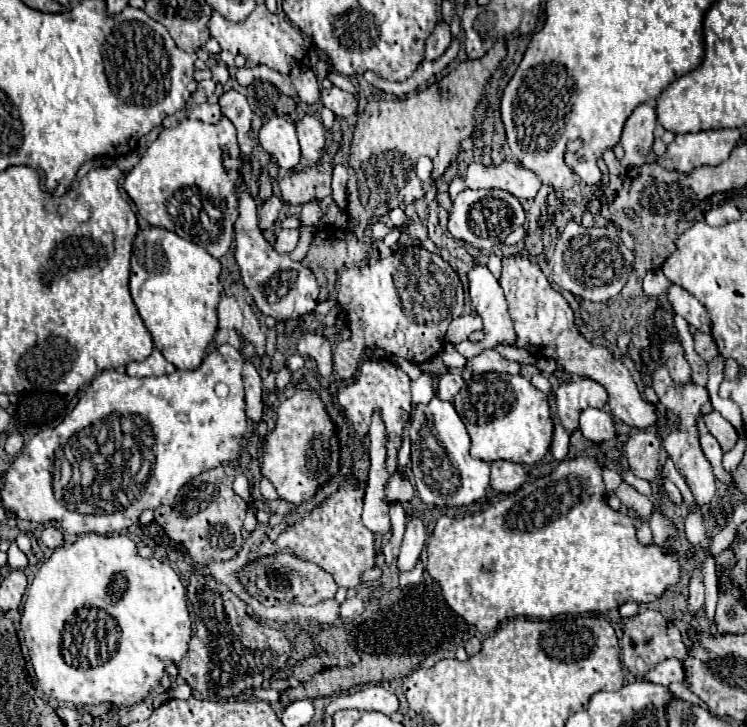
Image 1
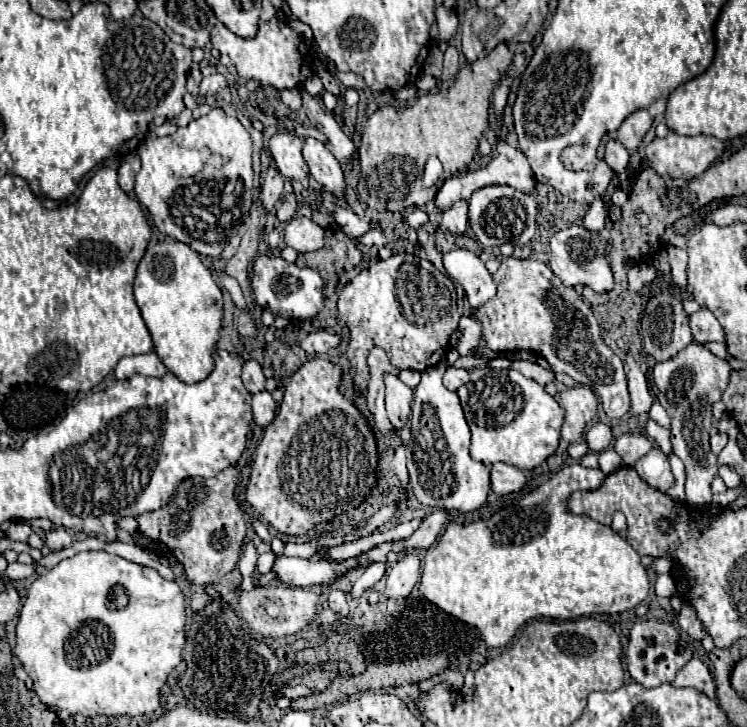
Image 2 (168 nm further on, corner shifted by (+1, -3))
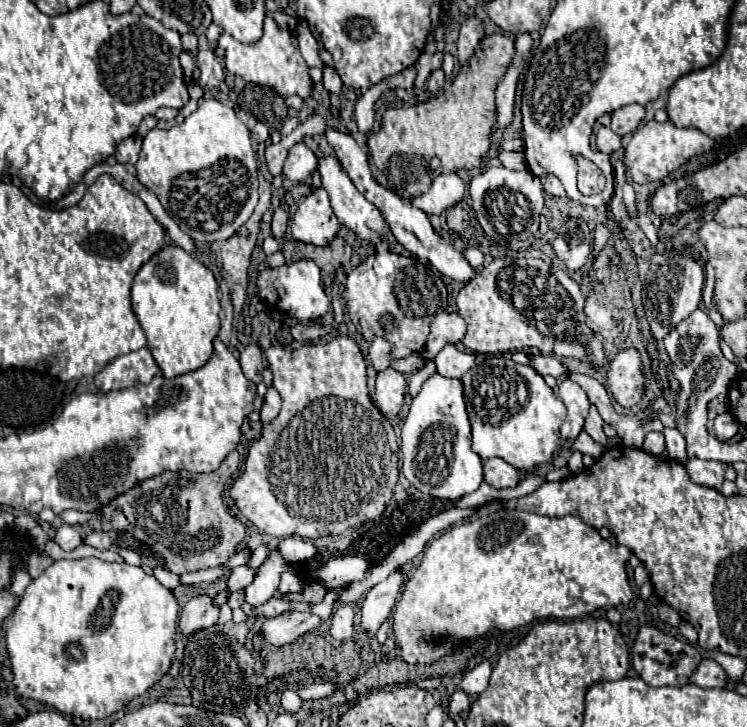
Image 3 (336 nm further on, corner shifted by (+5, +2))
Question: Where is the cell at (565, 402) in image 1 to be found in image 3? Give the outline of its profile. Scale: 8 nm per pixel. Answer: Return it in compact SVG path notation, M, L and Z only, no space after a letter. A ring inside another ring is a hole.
M563 379L559 385L559 395L561 401L567 407L567 421L571 423L571 437L577 437L583 429L585 417L589 413L589 399L585 395L585 391L571 379Z

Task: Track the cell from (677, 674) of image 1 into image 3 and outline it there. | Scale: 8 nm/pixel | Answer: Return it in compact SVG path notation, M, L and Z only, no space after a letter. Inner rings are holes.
M703 659L695 673L689 677L691 683L699 685L699 687L725 687L727 685L727 673L713 661L713 659Z

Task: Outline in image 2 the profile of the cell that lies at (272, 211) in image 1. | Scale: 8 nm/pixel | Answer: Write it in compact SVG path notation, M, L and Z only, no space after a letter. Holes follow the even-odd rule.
M269 166L265 172L265 182L261 186L263 208L273 210L277 200L281 200L281 194L283 194L283 176L279 174L279 170L275 166Z

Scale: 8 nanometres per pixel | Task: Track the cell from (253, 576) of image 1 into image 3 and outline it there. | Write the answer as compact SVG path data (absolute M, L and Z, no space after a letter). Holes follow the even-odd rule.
M343 603L331 617L331 637L337 641L349 641L353 637L353 607Z

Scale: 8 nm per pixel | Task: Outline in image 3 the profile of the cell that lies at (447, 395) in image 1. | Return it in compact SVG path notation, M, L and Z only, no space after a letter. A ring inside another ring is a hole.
M447 345L435 357L435 365L439 375L461 379L475 365L475 355L469 351L459 351L455 345Z

